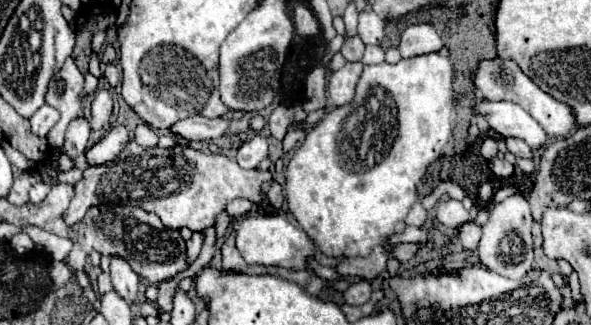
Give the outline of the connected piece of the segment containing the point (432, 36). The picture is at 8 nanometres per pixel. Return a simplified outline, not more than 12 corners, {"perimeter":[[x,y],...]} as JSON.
{"perimeter":[[430,24],[402,32],[402,58],[438,52],[442,38]]}

